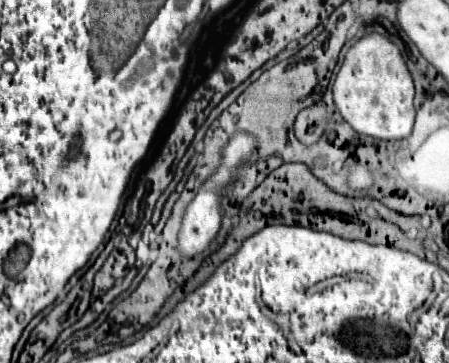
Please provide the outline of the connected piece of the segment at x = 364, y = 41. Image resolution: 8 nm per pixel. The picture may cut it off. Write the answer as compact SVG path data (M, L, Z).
M365 34L347 50L333 84L333 98L343 120L359 134L379 140L401 140L413 130L413 88L405 88L405 78L401 78L399 48L383 34Z

